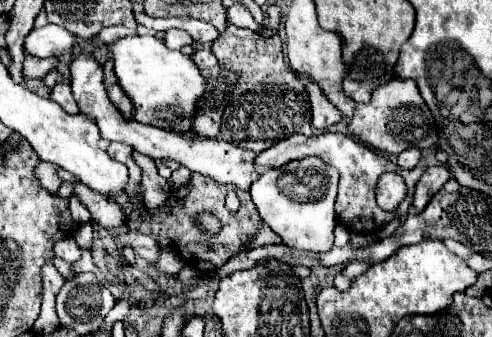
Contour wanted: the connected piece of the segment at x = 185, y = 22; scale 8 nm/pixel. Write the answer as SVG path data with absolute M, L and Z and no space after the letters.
M178 17L178 19L172 19L172 27L178 27L178 29L184 29L192 35L192 39L196 43L212 43L220 33L216 31L216 27L212 27L210 23L204 23L204 21L198 21L198 19L190 19L190 17Z

